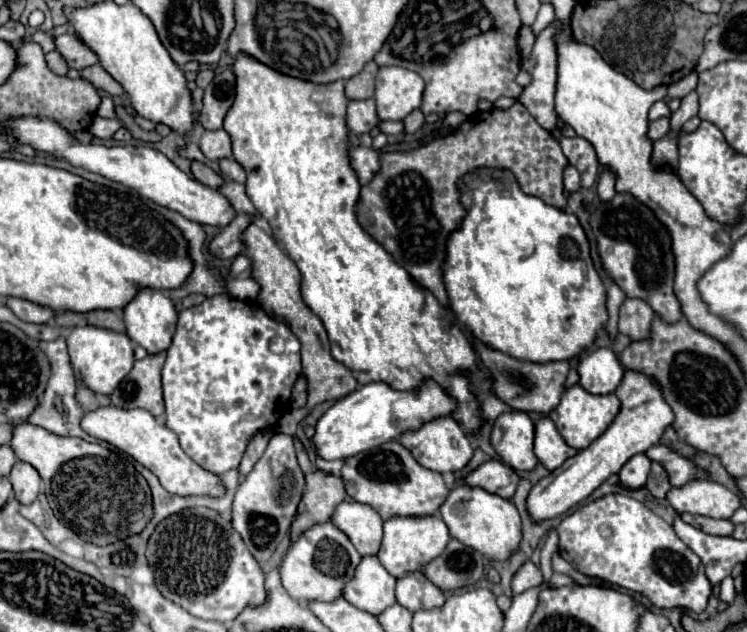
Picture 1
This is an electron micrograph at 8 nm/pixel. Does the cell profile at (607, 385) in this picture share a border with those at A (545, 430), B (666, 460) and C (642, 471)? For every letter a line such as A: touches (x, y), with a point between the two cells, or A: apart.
A: apart
B: apart
C: apart

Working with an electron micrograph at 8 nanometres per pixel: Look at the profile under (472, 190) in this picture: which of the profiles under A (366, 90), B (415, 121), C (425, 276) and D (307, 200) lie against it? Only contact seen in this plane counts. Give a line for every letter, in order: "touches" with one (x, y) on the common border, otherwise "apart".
A: apart
B: apart
C: touches (467, 212)
D: touches (454, 319)

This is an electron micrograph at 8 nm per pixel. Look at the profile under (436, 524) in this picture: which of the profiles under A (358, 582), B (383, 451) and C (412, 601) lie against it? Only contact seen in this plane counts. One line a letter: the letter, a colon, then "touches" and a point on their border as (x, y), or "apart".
A: touches (385, 567)
B: touches (411, 516)
C: touches (409, 573)

